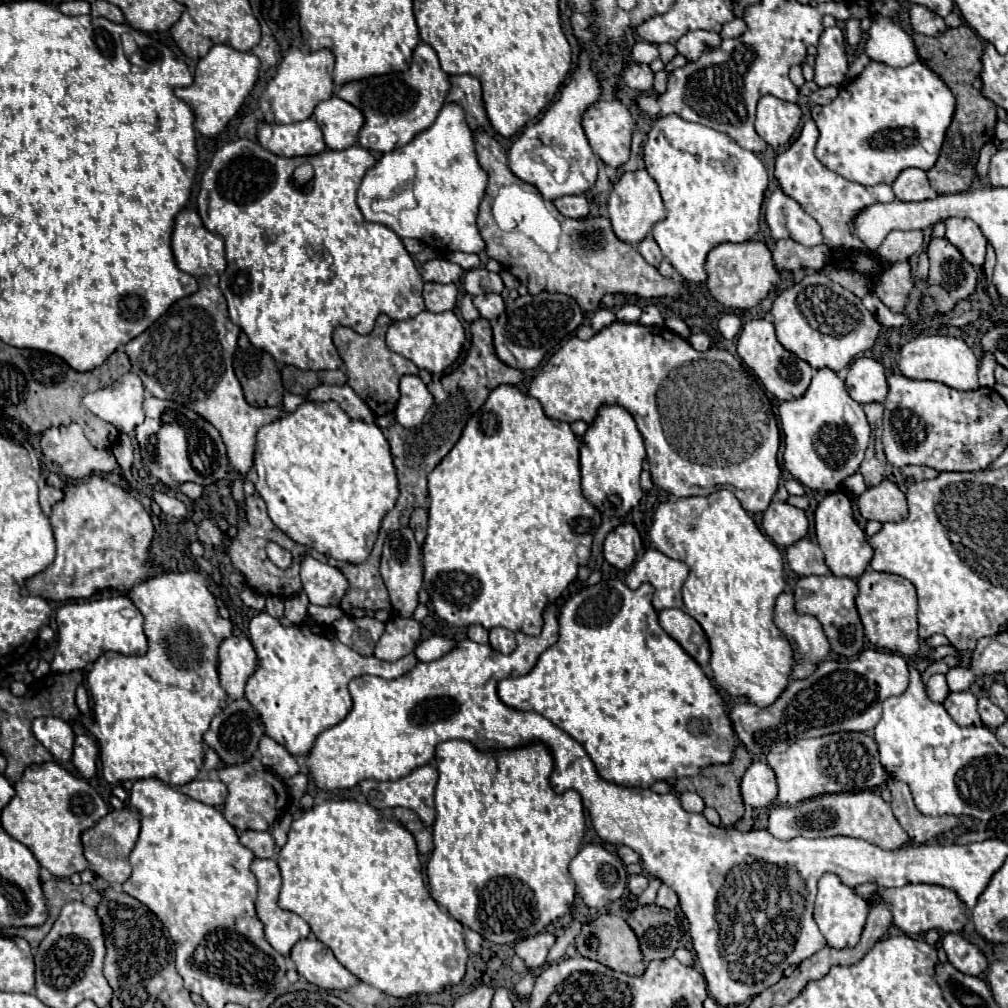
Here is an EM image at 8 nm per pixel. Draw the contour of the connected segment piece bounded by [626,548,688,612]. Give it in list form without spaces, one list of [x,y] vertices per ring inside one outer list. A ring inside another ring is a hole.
[[[648,548],[640,560],[626,574],[626,586],[636,590],[648,582],[654,586],[652,606],[660,612],[664,608],[684,608],[682,584],[688,576],[688,566],[680,560],[666,558],[662,552]]]

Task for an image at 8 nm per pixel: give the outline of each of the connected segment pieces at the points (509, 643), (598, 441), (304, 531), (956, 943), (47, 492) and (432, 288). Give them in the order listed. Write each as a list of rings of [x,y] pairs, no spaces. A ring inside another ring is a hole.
[[[492,628],[490,630],[490,646],[502,654],[510,654],[516,648],[516,638],[512,630]]]
[[[602,406],[594,424],[584,434],[580,448],[584,498],[606,518],[626,516],[642,498],[640,472],[644,458],[644,442],[630,414],[620,406]]]
[[[304,402],[288,416],[282,416],[256,434],[256,490],[268,506],[270,520],[292,540],[316,548],[318,552],[352,564],[366,562],[378,528],[388,510],[398,498],[398,478],[390,454],[390,444],[384,438],[376,420],[352,420],[338,402]]]
[[[960,932],[944,934],[942,946],[948,954],[950,964],[956,970],[960,970],[962,974],[980,976],[988,968],[988,962],[984,958],[984,954],[970,940],[966,940],[964,934],[960,934]]]
[[[44,484],[40,488],[40,506],[42,506],[42,512],[48,516],[50,514],[50,508],[62,498],[62,490],[50,486],[50,484]]]
[[[428,282],[428,284],[424,284],[422,296],[424,296],[426,308],[430,312],[446,312],[446,310],[454,310],[458,290],[452,284],[434,284],[434,282]]]

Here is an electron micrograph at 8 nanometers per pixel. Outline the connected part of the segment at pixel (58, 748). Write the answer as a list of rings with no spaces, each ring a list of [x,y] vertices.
[[[54,716],[36,718],[32,724],[32,732],[38,742],[52,752],[56,762],[70,760],[74,748],[74,732],[68,722]]]

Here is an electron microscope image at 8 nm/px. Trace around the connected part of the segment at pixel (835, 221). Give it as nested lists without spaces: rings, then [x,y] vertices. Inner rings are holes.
[[[808,120],[802,126],[802,132],[798,140],[782,154],[776,156],[774,162],[774,176],[782,188],[782,192],[790,198],[794,198],[800,208],[810,214],[820,226],[824,244],[830,246],[854,246],[854,250],[866,250],[858,238],[850,238],[850,230],[846,230],[846,218],[850,214],[858,214],[862,206],[870,206],[874,202],[894,202],[896,196],[888,184],[876,184],[876,186],[862,186],[856,182],[850,182],[842,178],[840,174],[828,170],[814,154],[814,146],[818,142],[818,126],[814,120]]]

